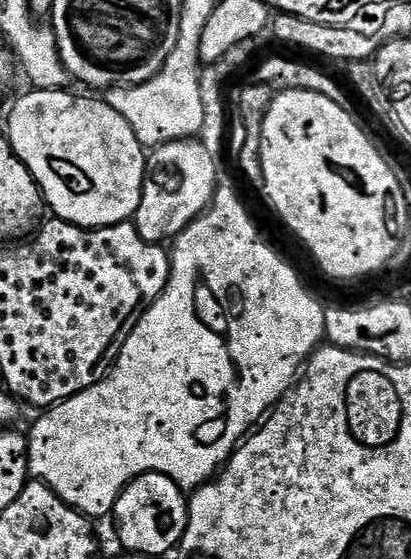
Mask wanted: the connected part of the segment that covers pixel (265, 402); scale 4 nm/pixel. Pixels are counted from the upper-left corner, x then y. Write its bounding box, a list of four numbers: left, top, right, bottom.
[27,186,325,521]

